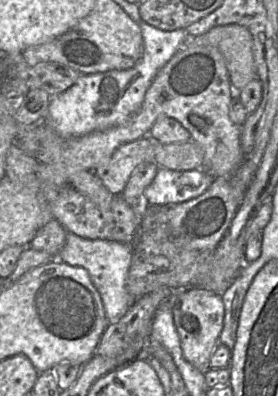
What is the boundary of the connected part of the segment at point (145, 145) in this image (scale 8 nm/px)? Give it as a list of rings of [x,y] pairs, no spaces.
[[[143,137],[136,141],[126,143],[120,146],[112,155],[109,162],[95,171],[95,174],[101,179],[105,187],[113,194],[113,195],[122,195],[125,190],[125,187],[133,173],[133,171],[141,164],[146,162],[154,162],[155,159],[155,143],[160,143],[158,141],[154,141],[150,137]]]

